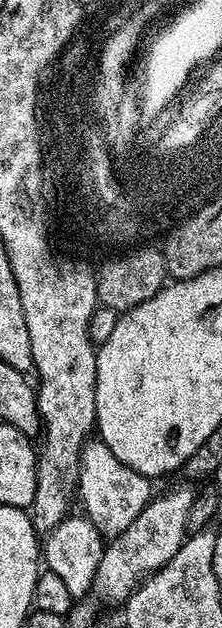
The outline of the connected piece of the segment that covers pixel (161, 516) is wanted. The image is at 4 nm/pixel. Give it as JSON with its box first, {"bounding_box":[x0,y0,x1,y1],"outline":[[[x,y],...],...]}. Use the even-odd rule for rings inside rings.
{"bounding_box":[92,487,195,604],"outline":[[[177,487],[166,495],[159,494],[139,513],[135,521],[119,536],[105,543],[99,569],[95,573],[92,594],[98,595],[105,603],[124,604],[125,600],[141,586],[149,576],[154,575],[179,549],[187,538],[188,514],[191,510],[195,491],[192,487]]]}

